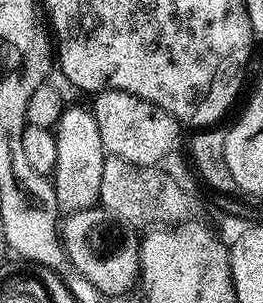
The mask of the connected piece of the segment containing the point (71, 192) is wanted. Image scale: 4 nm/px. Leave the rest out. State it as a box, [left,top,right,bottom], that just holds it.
[51,105,106,215]

